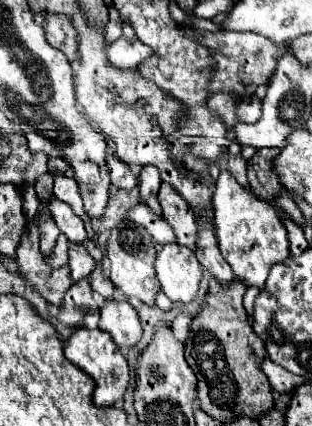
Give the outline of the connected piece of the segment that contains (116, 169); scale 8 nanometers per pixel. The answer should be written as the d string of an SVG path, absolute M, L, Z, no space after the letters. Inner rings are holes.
M107 156L105 162L109 168L109 178L111 178L113 186L123 188L123 190L131 190L137 184L137 176L131 172L131 168L127 164L117 160L115 156Z

